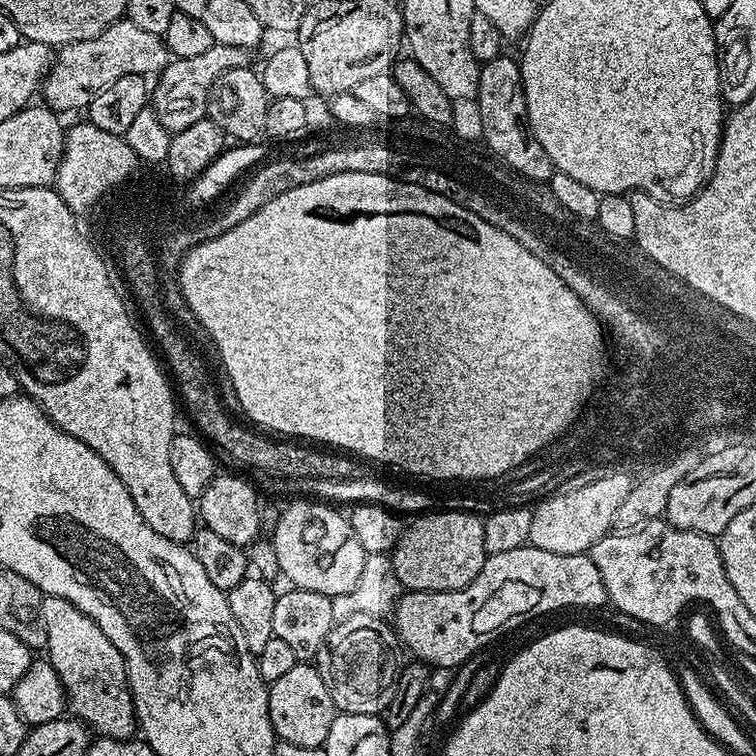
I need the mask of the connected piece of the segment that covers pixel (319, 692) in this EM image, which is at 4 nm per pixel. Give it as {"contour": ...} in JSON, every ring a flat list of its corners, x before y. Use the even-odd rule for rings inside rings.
{"contour":[[308,662,296,663,294,670,268,685,268,709,277,737,283,743,307,748,323,748,326,734,330,734,330,722,338,715,326,682,322,682,319,670]]}

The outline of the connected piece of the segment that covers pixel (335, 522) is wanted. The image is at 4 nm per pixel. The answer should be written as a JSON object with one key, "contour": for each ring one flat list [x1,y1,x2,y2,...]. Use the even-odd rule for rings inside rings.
{"contour":[[292,498,287,503,288,505,281,510,280,517,277,518,276,525,270,533,274,554,278,554,280,576,288,579,287,583,291,587,314,590,314,594,326,594,333,597,352,590,364,569,366,553,362,550,362,542,354,538,354,530,350,526,347,515,339,507,328,502,321,502,316,498]]}

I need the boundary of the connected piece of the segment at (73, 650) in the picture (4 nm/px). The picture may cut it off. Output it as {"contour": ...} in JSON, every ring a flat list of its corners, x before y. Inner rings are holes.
{"contour":[[44,596,40,601,40,623,46,640,48,636,46,659,52,663,62,682,64,698,71,715,100,736,109,736,115,740,133,739,138,728,136,707,132,701,132,691,128,689,128,675,124,669,124,659,122,654,118,654,114,642,110,642,110,638,102,634,100,627,89,616,82,614,82,610,66,602,66,598]]}

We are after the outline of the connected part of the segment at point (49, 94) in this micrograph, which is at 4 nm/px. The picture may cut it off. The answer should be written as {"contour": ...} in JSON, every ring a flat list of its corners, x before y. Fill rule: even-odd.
{"contour":[[121,18,102,30,102,34,82,42,65,44,55,53,52,66,44,75,43,103,57,114,87,109,88,103,102,94,110,82,118,82,118,78,126,78,126,74,151,77,160,73,168,65,169,59,168,47,161,37,141,30,127,18]]}

